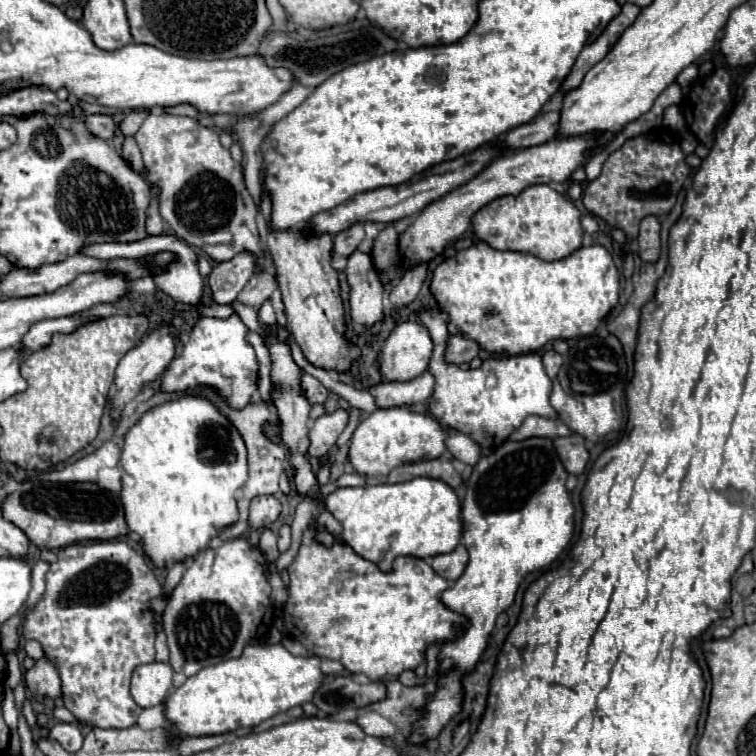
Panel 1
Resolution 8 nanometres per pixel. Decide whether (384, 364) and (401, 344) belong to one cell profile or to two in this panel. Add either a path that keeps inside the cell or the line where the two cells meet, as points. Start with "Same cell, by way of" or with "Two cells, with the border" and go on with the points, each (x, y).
Same cell, by way of (386, 354)

